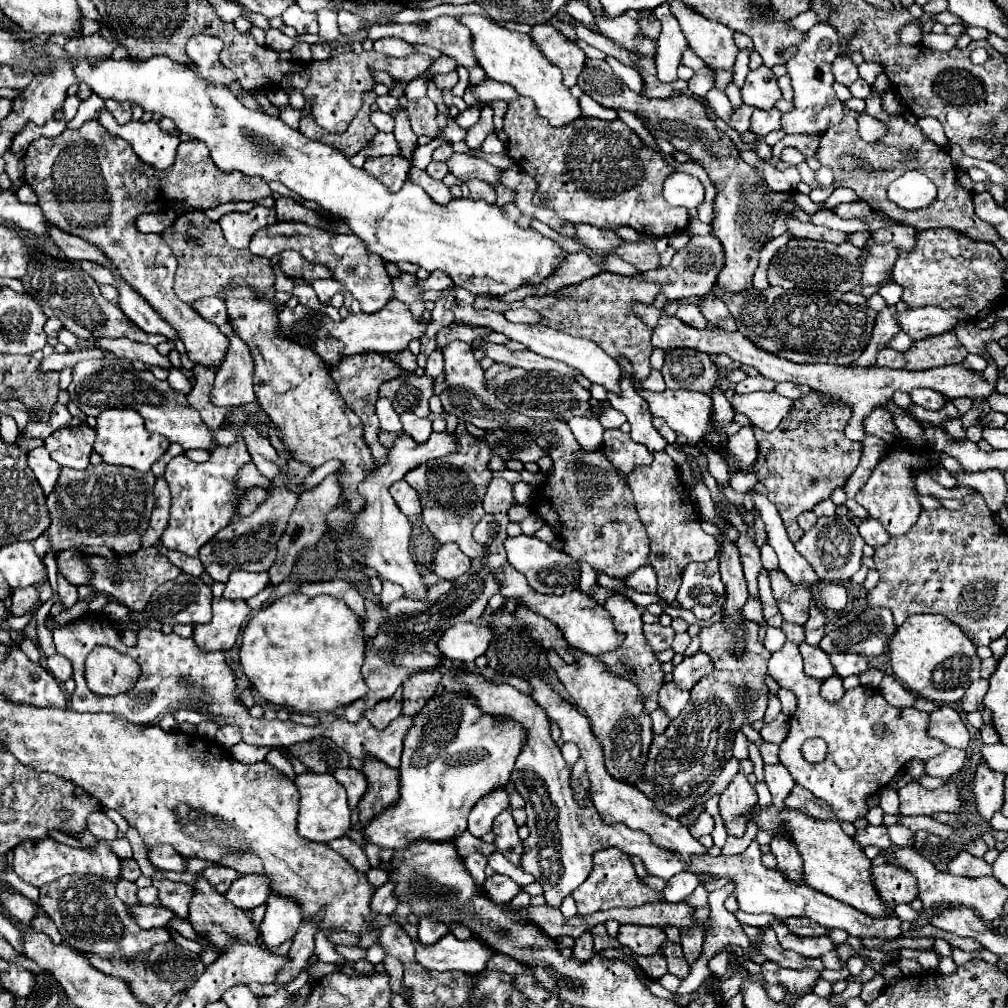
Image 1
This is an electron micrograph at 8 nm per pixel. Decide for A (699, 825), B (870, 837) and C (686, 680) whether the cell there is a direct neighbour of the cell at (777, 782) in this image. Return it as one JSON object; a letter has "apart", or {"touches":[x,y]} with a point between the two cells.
{"A":"apart","B":"apart","C":"apart"}

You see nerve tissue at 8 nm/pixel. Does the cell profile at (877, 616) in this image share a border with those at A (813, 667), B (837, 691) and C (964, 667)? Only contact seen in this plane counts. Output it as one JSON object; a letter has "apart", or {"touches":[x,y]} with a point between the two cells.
{"A":{"touches":[823,650]},"B":"apart","C":{"touches":[890,640]}}

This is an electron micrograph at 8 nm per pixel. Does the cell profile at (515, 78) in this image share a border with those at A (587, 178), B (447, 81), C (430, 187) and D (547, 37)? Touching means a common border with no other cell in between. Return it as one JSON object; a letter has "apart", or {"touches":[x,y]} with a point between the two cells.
{"A":{"touches":[545,117]},"B":"apart","C":"apart","D":{"touches":[549,60]}}

